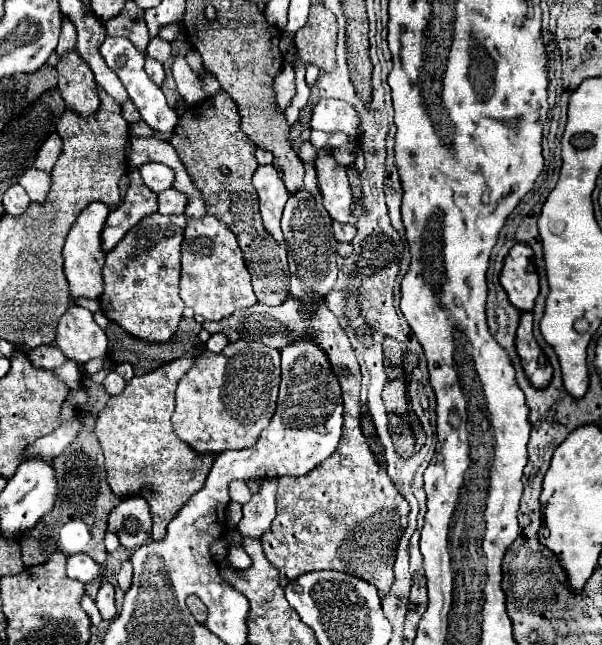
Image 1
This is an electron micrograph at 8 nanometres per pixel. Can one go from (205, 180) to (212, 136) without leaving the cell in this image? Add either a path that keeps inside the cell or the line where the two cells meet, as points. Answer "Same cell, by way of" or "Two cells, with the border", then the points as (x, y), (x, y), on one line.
Same cell, by way of (207, 158)

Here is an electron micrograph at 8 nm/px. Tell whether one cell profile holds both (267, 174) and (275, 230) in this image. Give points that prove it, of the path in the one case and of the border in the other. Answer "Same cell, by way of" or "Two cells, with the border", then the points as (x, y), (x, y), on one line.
Same cell, by way of (271, 225)

